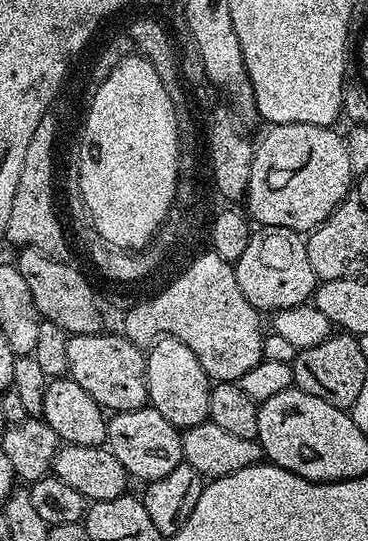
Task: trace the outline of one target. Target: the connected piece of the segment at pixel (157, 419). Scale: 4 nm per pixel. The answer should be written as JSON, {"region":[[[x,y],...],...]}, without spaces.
{"region":[[[147,404],[139,410],[120,410],[109,415],[106,423],[105,445],[124,464],[127,475],[131,479],[139,478],[142,484],[155,482],[172,468],[183,465],[182,436],[179,427],[168,424],[160,412],[156,412],[153,406]]]}

